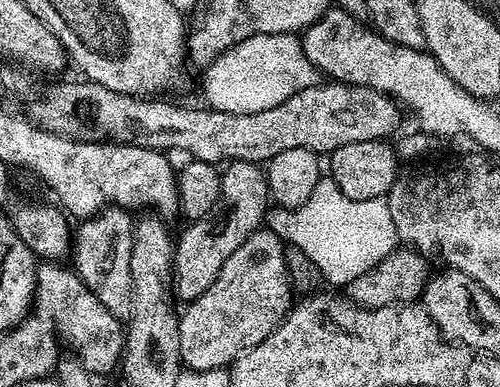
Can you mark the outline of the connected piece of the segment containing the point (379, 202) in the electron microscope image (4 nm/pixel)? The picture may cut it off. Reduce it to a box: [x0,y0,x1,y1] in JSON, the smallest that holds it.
[276,181,399,284]

